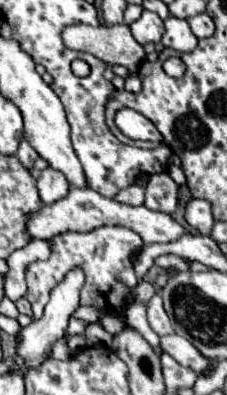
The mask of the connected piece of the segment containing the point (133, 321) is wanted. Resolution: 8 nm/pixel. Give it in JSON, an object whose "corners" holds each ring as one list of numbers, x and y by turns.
{"corners":[[130,302,122,314,122,322,136,328,150,342,150,346,158,346,158,336,146,322,146,312,142,310,142,302]]}

